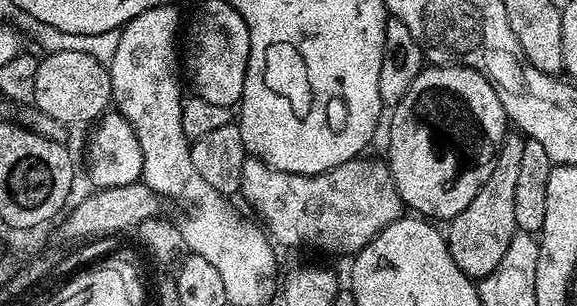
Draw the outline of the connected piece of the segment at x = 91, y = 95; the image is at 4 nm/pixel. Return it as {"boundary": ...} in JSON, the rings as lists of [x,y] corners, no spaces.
{"boundary":[[[53,52],[44,55],[37,66],[34,107],[64,126],[91,126],[112,107],[111,74],[108,65],[89,58],[89,54]]]}

